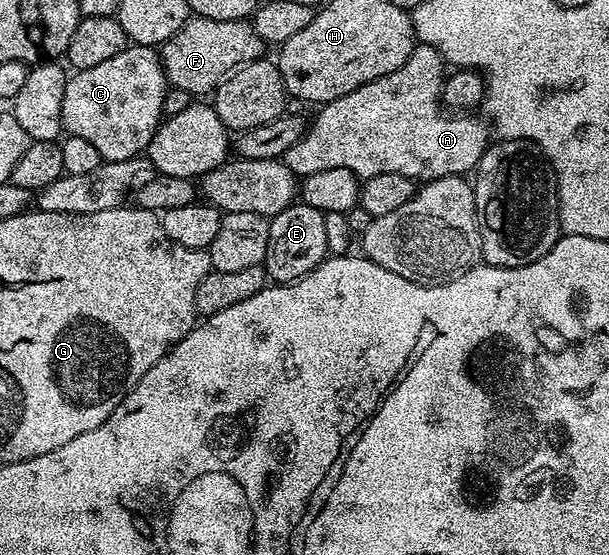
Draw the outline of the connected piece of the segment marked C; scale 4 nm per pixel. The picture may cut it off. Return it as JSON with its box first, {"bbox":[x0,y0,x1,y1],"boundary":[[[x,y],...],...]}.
{"bbox":[61,44,168,162],"boundary":[[[131,44],[114,58],[108,58],[97,66],[89,66],[89,70],[78,70],[68,79],[65,99],[61,102],[63,132],[68,136],[87,139],[105,162],[136,159],[146,153],[153,134],[164,119],[163,103],[168,87],[160,53],[145,44]]]}

